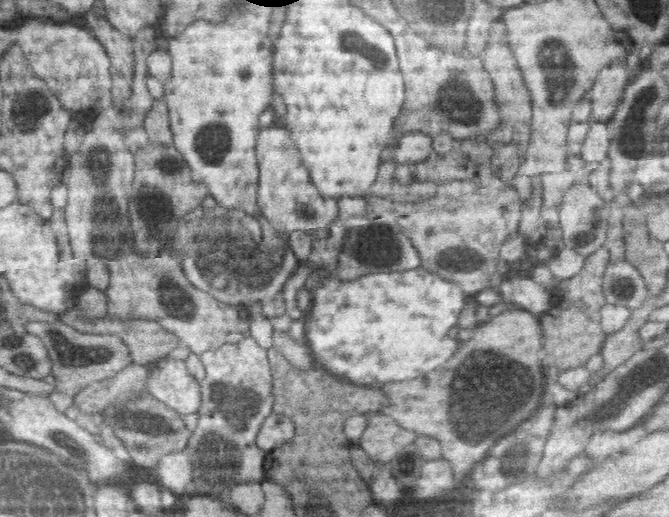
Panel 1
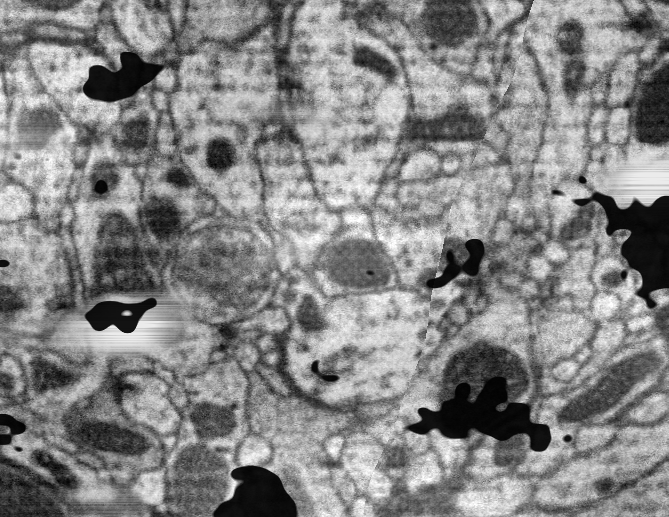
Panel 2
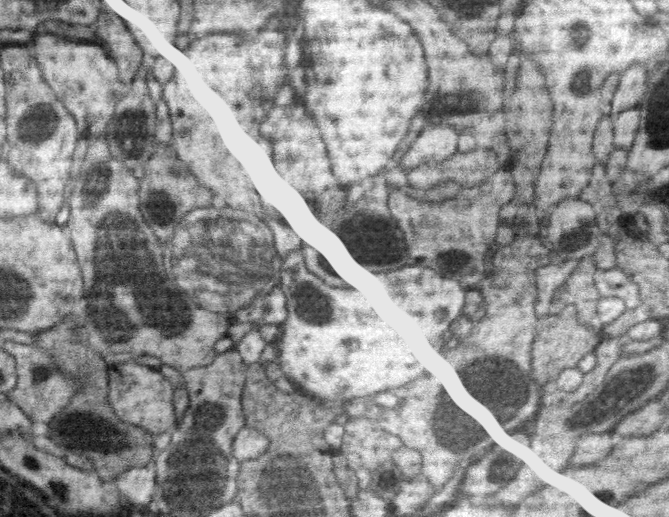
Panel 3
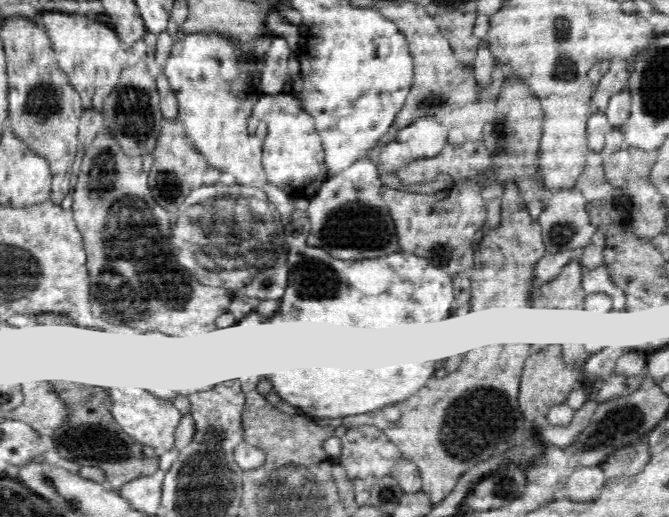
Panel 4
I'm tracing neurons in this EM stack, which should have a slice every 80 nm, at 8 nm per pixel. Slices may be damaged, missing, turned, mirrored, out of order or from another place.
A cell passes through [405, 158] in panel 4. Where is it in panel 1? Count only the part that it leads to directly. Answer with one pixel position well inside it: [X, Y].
[413, 146]

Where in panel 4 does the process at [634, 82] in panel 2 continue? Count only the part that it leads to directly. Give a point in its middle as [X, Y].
[617, 80]

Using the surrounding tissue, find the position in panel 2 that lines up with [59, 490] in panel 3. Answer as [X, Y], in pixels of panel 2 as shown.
[70, 489]

